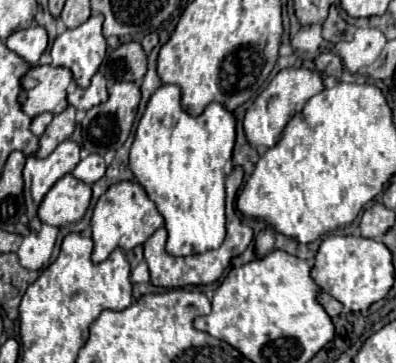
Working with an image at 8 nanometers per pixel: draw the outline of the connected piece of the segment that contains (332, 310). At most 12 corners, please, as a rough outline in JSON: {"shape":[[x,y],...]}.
{"shape":[[326,292],[318,294],[318,302],[328,316],[338,316],[342,304]]}

